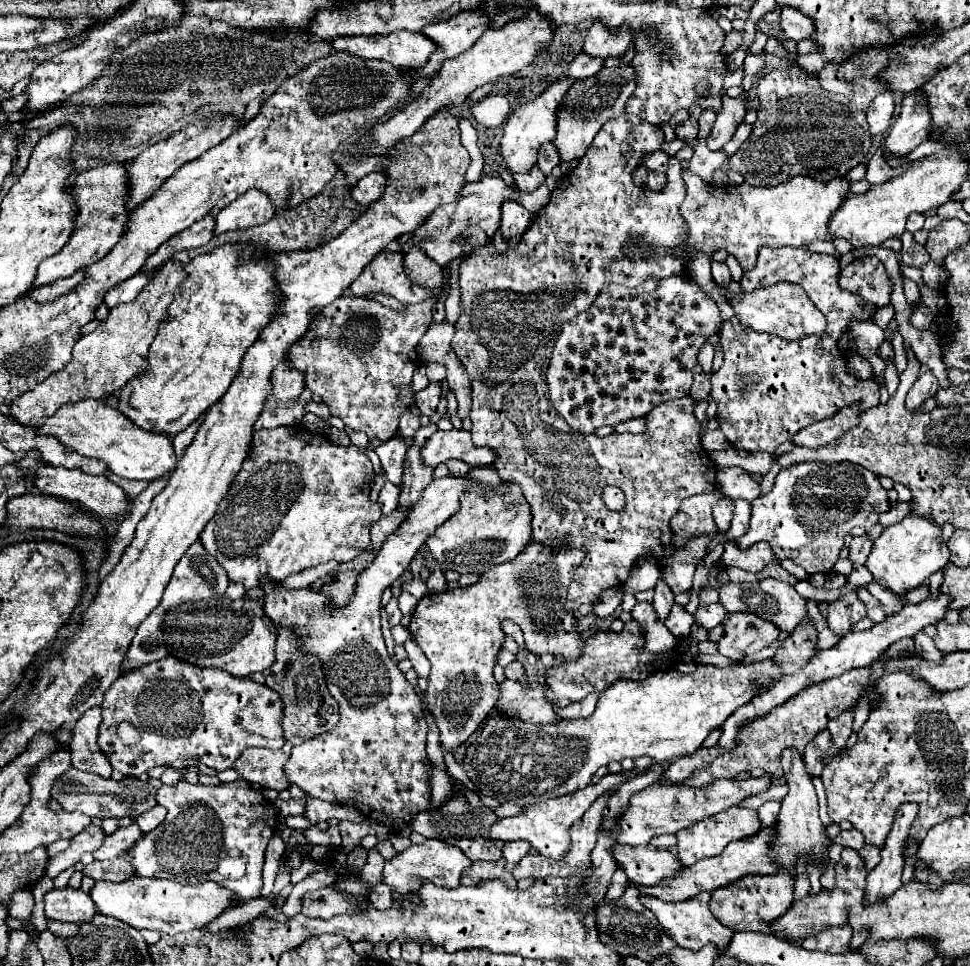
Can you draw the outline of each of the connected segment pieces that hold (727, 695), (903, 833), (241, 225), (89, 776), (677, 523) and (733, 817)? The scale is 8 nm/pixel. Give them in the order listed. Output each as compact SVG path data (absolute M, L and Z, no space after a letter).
M770 659L766 661L760 661L760 663L752 663L752 665L730 665L730 667L724 667L724 669L718 669L718 667L712 667L712 665L700 665L694 673L680 673L676 669L668 669L668 671L660 671L660 673L652 673L652 677L644 679L644 681L626 681L626 679L620 679L616 681L612 687L608 687L602 695L600 695L600 701L596 705L596 711L586 717L586 719L562 719L562 721L556 721L556 723L528 723L528 721L520 721L518 717L508 717L508 715L500 715L498 711L494 711L490 717L488 717L488 723L484 723L484 729L482 733L476 737L476 741L466 749L466 755L464 755L464 763L462 767L466 767L466 775L470 777L470 781L476 785L476 789L482 793L482 795L488 795L488 797L496 797L500 799L502 803L504 801L514 801L514 803L522 803L522 805L532 805L532 803L540 803L540 801L548 801L552 797L560 797L560 795L568 795L568 793L574 793L576 789L582 789L584 785L590 785L592 781L592 775L600 769L600 767L606 767L610 761L622 761L624 757L640 757L640 755L648 755L650 759L654 759L656 763L664 763L664 761L674 761L676 757L684 757L684 755L690 755L690 753L696 753L698 747L702 745L702 741L708 737L708 733L716 727L722 727L722 723L738 709L742 707L744 703L748 703L754 695L760 693L760 687L762 685L768 685L770 681L776 681L780 677L778 669L772 665Z
M904 803L894 819L892 831L886 837L886 843L880 851L880 863L868 873L866 881L866 893L868 901L878 901L888 895L892 895L896 889L900 889L902 881L902 869L904 869L904 843L908 839L910 825L914 823L918 815L916 803Z
M250 189L216 215L214 235L232 229L250 229L254 225L266 223L274 213L276 207L272 207L268 195L260 193L258 189Z
M70 769L58 777L54 785L52 797L62 805L66 811L80 811L90 817L138 817L146 809L156 805L156 789L148 785L148 781L140 781L138 777L124 777L122 781L102 779L96 773L86 773L80 769Z
M714 489L712 493L706 495L696 495L684 501L676 517L672 517L670 527L672 527L672 545L674 549L682 547L686 541L702 535L712 535L716 531L714 519L712 519L712 509L714 505L724 499L724 495Z
M746 807L726 809L724 813L718 813L716 817L708 817L708 821L698 821L696 825L692 825L692 829L682 829L677 832L675 836L678 839L678 843L676 843L678 857L684 865L694 865L696 861L700 861L704 857L718 855L730 841L758 833L760 827L762 827L762 823L754 809L746 809Z

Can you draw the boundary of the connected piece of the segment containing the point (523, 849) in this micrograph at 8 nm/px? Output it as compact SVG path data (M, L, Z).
M508 841L504 843L504 849L502 849L502 855L506 859L506 867L512 869L516 867L516 863L530 851L530 845L528 841Z

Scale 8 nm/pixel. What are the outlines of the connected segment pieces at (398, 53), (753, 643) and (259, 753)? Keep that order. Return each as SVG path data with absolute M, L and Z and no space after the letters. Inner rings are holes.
M396 31L388 35L348 35L336 37L334 47L338 51L356 53L364 59L382 59L396 67L420 69L428 63L428 57L438 45L424 33Z
M730 613L724 619L726 633L718 641L718 651L732 661L740 661L746 655L774 643L780 635L776 625L752 615L752 613Z
M246 749L236 761L236 771L242 779L250 783L260 783L266 789L288 789L288 779L284 777L284 763L288 757L282 751L272 749Z

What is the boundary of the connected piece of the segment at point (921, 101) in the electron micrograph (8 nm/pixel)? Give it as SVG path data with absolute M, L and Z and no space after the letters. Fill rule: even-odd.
M914 89L904 95L900 113L894 119L890 135L886 137L884 143L884 157L886 155L906 157L922 141L930 137L930 131L932 131L932 115L930 115L928 93L924 89Z

